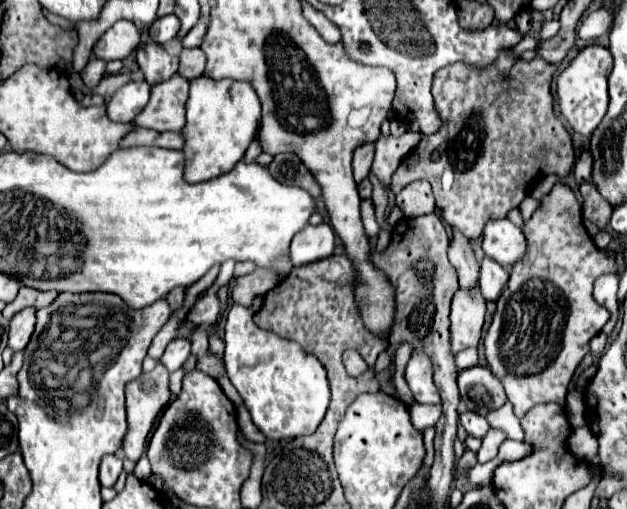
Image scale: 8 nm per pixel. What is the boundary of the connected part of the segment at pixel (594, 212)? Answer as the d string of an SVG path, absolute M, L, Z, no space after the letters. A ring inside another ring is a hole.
M590 182L580 184L580 194L584 200L584 204L582 204L584 220L590 220L600 230L604 230L610 220L610 206L598 198L598 190L594 190L594 186L590 186Z

